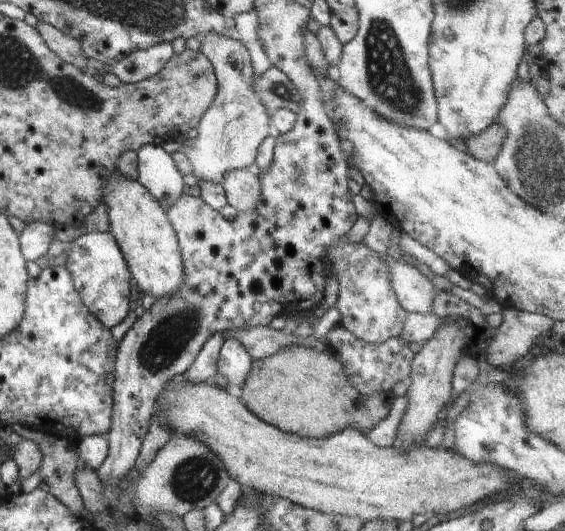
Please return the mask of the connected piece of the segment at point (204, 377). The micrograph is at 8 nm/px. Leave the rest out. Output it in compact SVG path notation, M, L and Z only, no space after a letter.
M215 333L200 349L195 361L184 373L184 379L190 383L208 383L217 376L217 362L220 356L224 334Z

